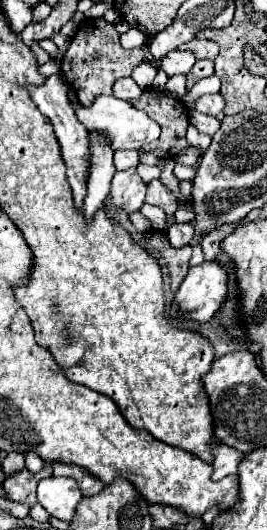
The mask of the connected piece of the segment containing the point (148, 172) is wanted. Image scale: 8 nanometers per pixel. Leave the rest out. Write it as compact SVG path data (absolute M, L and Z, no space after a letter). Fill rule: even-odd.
M140 163L136 169L137 173L146 184L148 184L153 179L158 179L161 174L161 169L158 166L148 166Z

